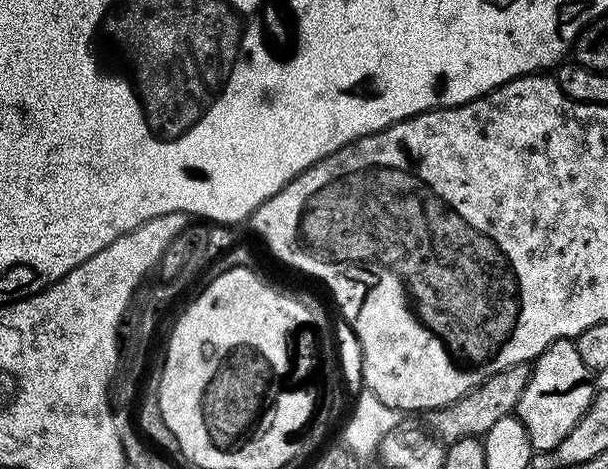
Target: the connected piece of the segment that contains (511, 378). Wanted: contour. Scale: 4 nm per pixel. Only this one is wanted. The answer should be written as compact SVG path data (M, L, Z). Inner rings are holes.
M515 364L505 371L497 371L497 375L493 375L485 383L481 383L461 399L440 409L430 410L426 414L427 421L431 424L430 432L443 443L460 441L466 437L483 438L489 431L489 427L493 427L493 423L497 423L497 419L505 419L514 412L530 377L530 364Z

